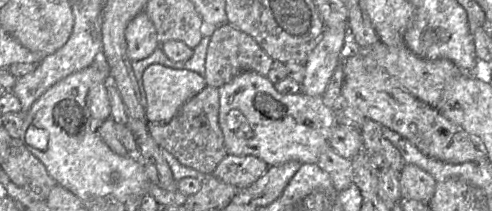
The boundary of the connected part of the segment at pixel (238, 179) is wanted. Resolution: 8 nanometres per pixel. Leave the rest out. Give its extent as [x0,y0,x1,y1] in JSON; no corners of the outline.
[211,154,268,189]

